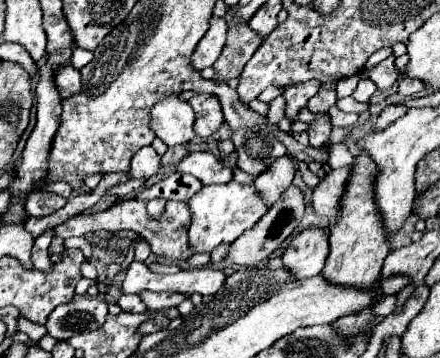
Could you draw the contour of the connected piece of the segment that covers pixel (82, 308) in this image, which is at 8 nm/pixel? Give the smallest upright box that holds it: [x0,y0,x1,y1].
[47,296,107,340]

